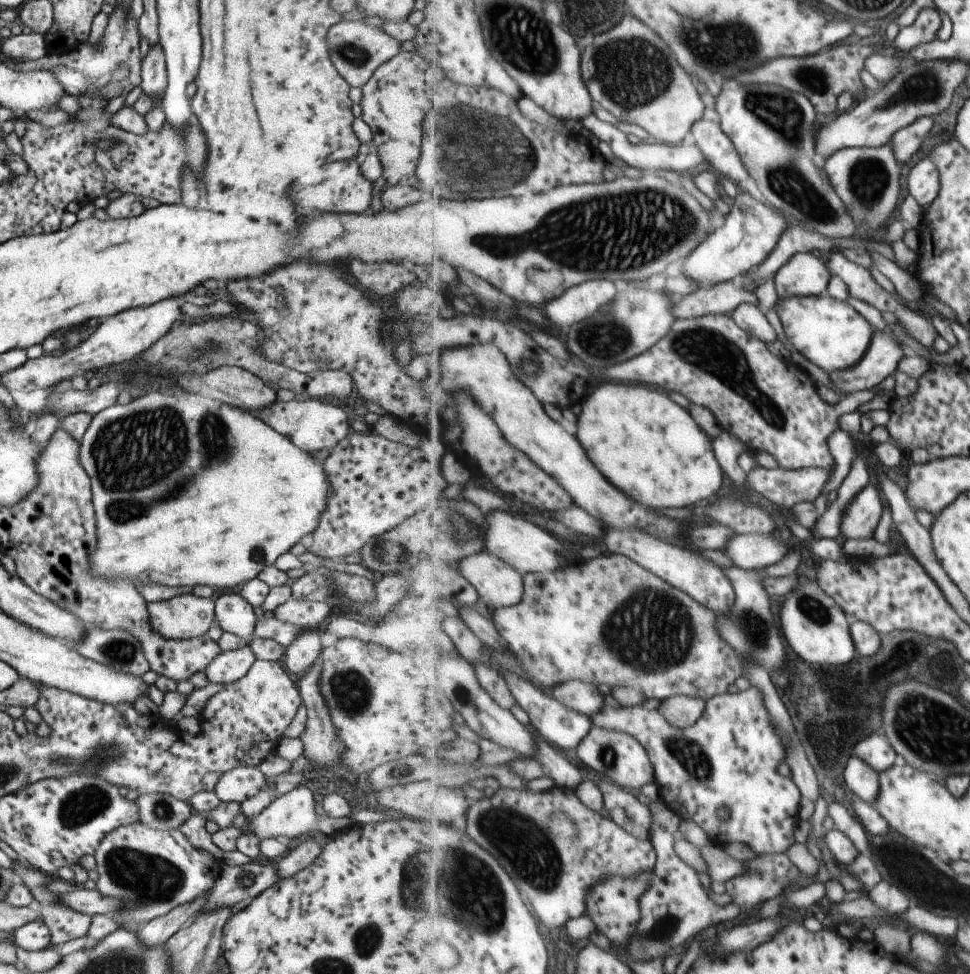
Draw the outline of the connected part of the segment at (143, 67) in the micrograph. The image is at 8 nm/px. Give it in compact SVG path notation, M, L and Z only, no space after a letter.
M153 43L145 58L140 62L141 95L147 100L153 100L151 107L160 105L162 94L166 86L166 68L161 46Z

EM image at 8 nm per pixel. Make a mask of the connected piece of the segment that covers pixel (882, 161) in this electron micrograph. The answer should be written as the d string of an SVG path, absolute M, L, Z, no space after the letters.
M892 140L885 147L854 147L842 149L825 159L826 172L836 192L848 204L849 211L860 226L860 232L878 230L899 202L901 168L894 154Z

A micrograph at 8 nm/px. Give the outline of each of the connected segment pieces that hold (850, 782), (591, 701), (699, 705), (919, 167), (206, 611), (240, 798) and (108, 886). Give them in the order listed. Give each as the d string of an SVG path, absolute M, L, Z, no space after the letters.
M853 756L848 758L843 772L844 780L855 797L868 804L875 804L881 798L881 776L869 764Z
M579 680L561 682L552 689L552 694L565 706L582 714L599 714L605 710L603 694L596 685Z
M676 695L663 701L659 706L659 712L663 714L663 718L669 720L671 726L689 728L703 716L707 704L703 698Z
M931 157L920 160L907 176L908 193L918 205L927 209L939 197L942 188L942 175Z
M190 593L146 603L146 610L150 626L164 638L191 639L206 635L214 622L214 602Z
M238 766L221 774L212 791L220 802L243 803L266 786L266 777L256 768Z
M140 823L127 824L115 828L99 842L95 853L97 881L95 889L104 896L121 900L122 908L114 919L126 930L137 932L141 924L154 917L166 914L172 907L189 903L207 889L214 886L214 880L222 861L213 858L207 852L193 848L188 840L177 829L152 830Z

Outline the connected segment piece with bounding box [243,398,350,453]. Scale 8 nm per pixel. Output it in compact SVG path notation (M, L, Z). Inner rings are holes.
M306 399L303 402L291 400L289 402L277 402L264 407L253 413L243 409L246 413L251 413L254 417L267 424L273 431L289 440L296 448L307 453L323 451L329 452L349 433L349 419L346 413L332 401L320 401L317 399Z

